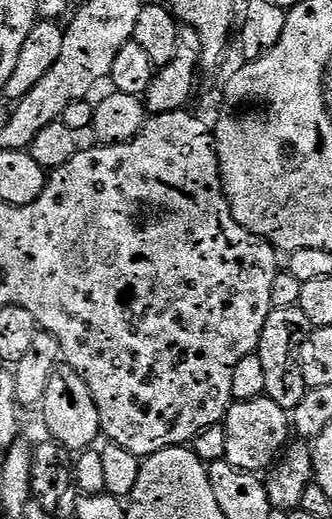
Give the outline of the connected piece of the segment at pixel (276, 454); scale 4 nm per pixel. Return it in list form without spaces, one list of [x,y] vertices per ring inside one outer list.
[[[266,396],[253,402],[232,401],[225,419],[225,429],[227,432],[225,460],[233,468],[254,476],[262,475],[274,467],[277,459],[286,451],[293,434],[292,427],[289,425],[288,411],[283,410]]]

